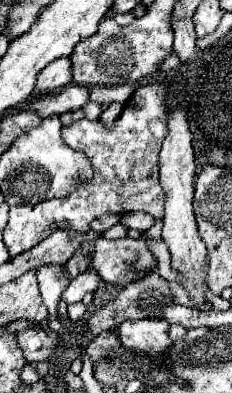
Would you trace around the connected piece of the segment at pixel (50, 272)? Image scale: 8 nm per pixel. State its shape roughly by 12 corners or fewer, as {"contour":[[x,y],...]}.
{"contour":[[42,263],[36,269],[49,328],[59,333],[62,291],[70,283],[66,265]]}

